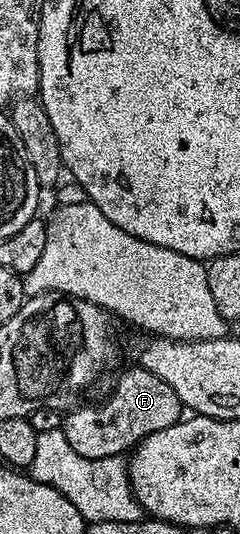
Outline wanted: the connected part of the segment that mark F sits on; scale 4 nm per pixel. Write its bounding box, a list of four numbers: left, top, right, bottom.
[61,366,184,458]

